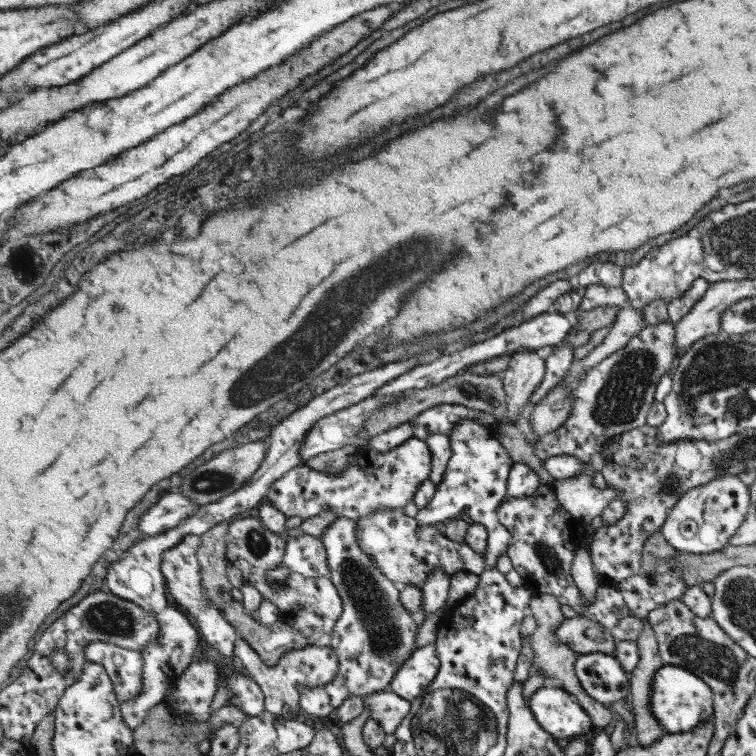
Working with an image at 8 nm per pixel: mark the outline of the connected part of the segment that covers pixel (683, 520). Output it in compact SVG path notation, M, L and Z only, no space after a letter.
M719 475L711 479L711 482L693 487L679 496L674 507L667 512L659 531L676 552L696 555L712 553L727 546L731 536L734 536L737 528L741 526L749 506L749 487L739 481L737 475Z

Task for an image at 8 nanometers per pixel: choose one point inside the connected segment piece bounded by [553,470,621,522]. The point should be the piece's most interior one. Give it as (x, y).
(577, 495)

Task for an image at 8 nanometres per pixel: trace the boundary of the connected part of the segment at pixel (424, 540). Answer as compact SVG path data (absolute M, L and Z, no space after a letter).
M383 508L358 521L358 540L363 552L375 558L375 566L400 587L417 584L419 588L437 568L445 566L447 574L467 571L465 561L459 556L459 545L445 534L444 528L433 524L420 525L416 518L399 508Z

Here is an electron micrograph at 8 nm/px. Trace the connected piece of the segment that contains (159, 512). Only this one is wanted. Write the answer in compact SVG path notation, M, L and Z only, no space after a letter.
M179 491L166 493L159 502L140 519L139 532L145 536L167 532L171 527L181 524L185 518L192 516L203 505L197 505Z

